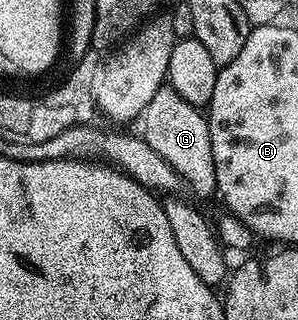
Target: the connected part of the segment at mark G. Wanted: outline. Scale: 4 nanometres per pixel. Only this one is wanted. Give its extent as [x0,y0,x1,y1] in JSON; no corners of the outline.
[142,87,217,196]

